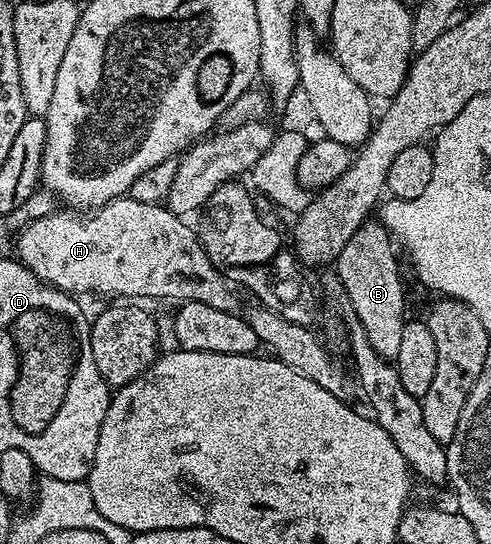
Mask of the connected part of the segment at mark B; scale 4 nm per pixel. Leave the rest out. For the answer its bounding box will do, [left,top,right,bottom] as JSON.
[337,221,405,360]

